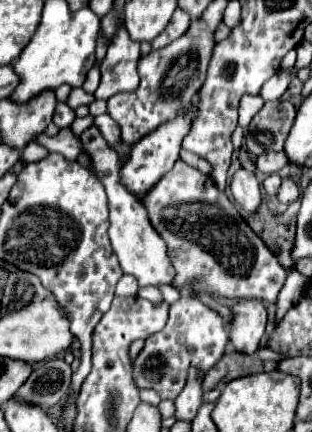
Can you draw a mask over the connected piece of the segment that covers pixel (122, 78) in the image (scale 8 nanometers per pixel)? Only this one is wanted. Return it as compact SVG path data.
M124 22L118 26L116 34L110 38L110 46L106 58L102 60L100 72L102 80L96 98L108 100L118 92L132 92L138 88L138 72L136 64L140 60L140 44L128 38L128 30L124 30Z

